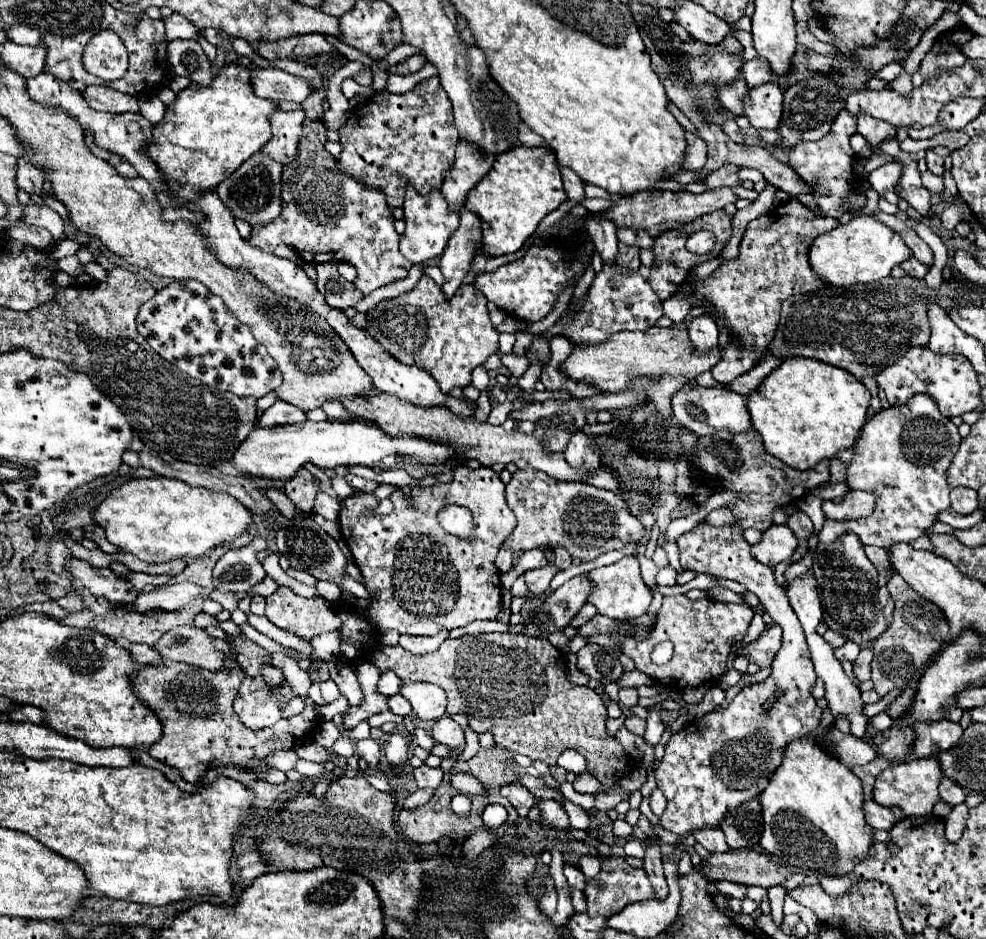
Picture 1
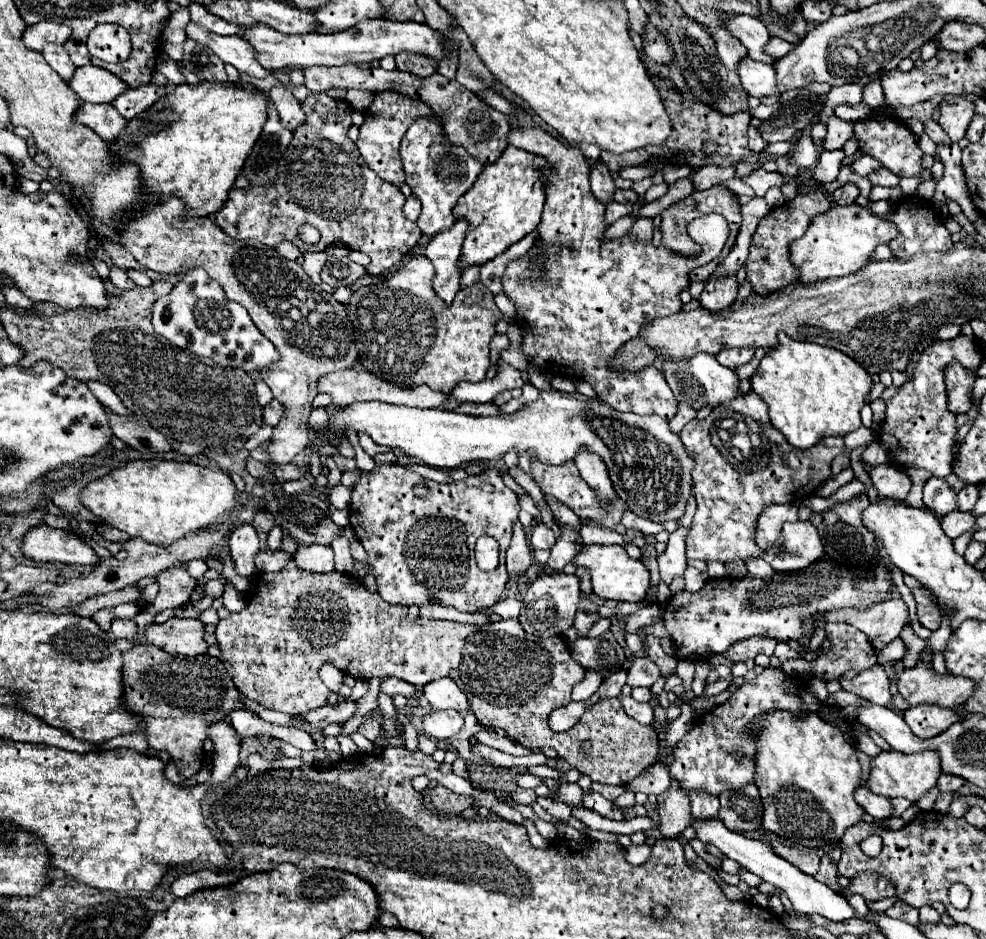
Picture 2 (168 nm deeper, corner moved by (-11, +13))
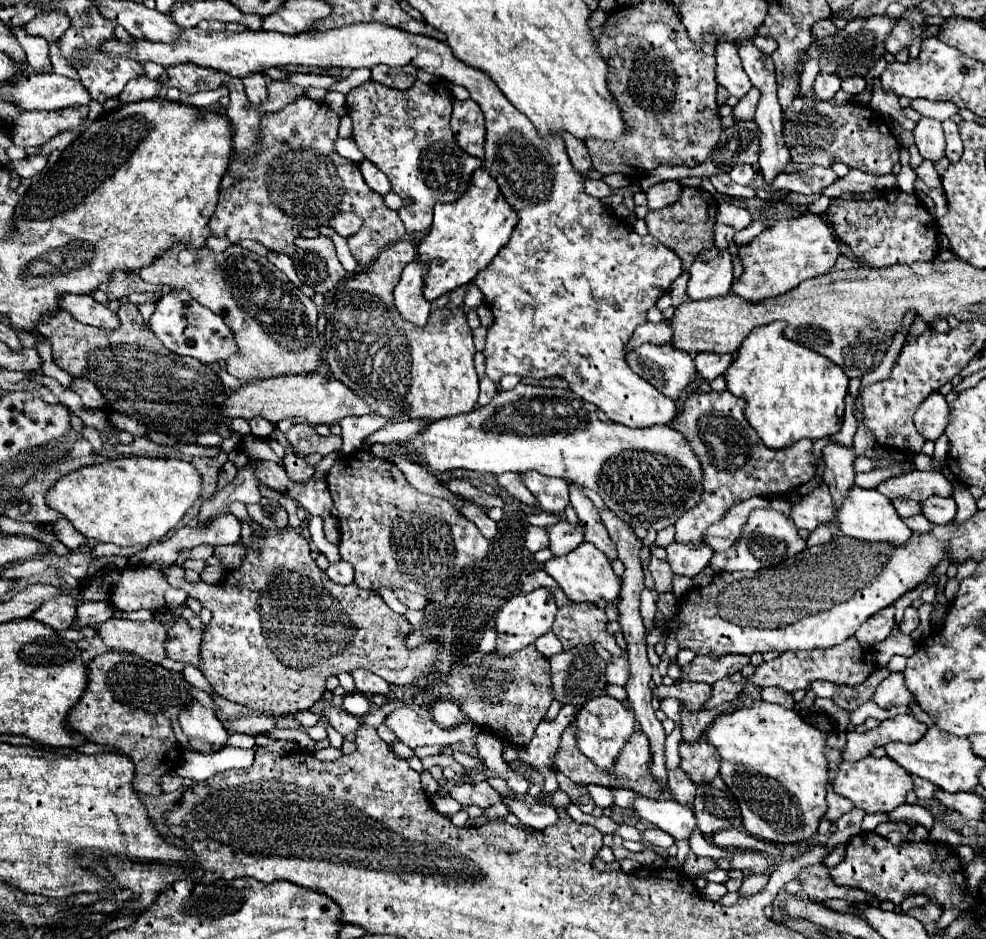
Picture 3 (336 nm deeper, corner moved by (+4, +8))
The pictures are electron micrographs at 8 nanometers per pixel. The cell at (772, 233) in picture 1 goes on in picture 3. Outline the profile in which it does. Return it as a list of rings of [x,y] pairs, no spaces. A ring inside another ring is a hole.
[[[697,353],[693,363],[695,363],[695,369],[699,373],[699,377],[703,377],[705,381],[713,381],[715,377],[723,375],[727,371],[727,367],[731,365],[733,357],[729,353]]]

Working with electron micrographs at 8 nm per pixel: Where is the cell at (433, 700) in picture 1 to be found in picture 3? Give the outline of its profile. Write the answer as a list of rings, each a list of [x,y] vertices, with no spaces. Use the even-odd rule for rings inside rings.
[[[437,701],[433,705],[433,721],[441,727],[455,727],[465,721],[465,713],[453,701]]]

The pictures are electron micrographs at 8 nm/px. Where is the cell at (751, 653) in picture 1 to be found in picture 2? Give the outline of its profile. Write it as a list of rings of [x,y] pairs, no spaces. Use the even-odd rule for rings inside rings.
[[[752,636],[748,640],[740,640],[736,644],[732,644],[724,656],[733,662],[742,662],[747,659],[754,659],[758,654],[772,654],[776,646],[776,638],[768,638],[768,636]]]

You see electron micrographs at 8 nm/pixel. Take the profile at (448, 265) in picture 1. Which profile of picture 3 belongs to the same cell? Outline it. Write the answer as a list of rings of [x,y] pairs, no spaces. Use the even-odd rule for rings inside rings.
[[[415,259],[403,269],[401,279],[393,289],[395,311],[415,327],[425,327],[429,317],[429,301],[421,297],[423,275],[425,275],[425,265],[421,265]]]

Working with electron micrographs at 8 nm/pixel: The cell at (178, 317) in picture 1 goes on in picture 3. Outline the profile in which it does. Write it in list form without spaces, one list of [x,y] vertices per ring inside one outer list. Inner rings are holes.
[[[185,289],[169,291],[157,301],[155,313],[151,315],[151,329],[169,351],[177,355],[189,355],[205,363],[225,361],[227,357],[237,353],[237,345],[233,345],[233,335],[229,333],[225,321],[221,321],[221,317],[205,309],[203,305],[197,305],[197,301],[193,301],[193,297],[185,293]]]

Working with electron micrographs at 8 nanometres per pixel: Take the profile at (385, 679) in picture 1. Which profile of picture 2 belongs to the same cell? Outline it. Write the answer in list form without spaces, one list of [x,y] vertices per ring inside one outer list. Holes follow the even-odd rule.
[[[372,678],[368,680],[369,690],[362,697],[362,700],[358,700],[358,704],[360,704],[360,710],[356,712],[356,716],[362,716],[362,714],[368,714],[368,712],[372,712],[372,710],[376,710],[377,704],[377,695],[379,693],[381,679],[380,678]]]

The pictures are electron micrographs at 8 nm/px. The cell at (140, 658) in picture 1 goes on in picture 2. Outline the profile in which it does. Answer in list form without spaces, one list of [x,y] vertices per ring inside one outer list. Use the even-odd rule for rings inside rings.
[[[116,618],[116,620],[112,620],[110,634],[112,634],[112,638],[136,640],[136,638],[138,638],[138,624],[136,624],[134,620],[122,620],[122,618]]]

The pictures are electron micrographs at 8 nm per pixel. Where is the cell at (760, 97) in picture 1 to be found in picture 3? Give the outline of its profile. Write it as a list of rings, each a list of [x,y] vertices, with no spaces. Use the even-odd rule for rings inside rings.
[[[719,41],[715,47],[715,59],[717,59],[717,83],[729,91],[733,97],[743,97],[751,89],[751,81],[747,73],[743,71],[737,43],[733,41]]]

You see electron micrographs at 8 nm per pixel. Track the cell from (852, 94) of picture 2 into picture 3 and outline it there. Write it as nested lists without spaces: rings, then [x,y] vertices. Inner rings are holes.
[[[819,73],[817,79],[815,79],[815,87],[813,91],[817,93],[819,99],[827,101],[827,99],[833,99],[835,93],[841,89],[841,79],[837,75],[831,75],[831,73]]]

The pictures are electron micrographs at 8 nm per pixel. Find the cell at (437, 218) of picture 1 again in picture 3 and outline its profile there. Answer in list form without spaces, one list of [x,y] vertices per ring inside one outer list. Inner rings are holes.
[[[419,79],[407,91],[397,91],[375,81],[367,81],[345,95],[347,115],[353,121],[353,139],[359,151],[365,155],[365,159],[375,163],[389,177],[391,191],[397,193],[403,201],[409,201],[397,211],[407,231],[427,231],[433,221],[433,205],[437,201],[459,199],[467,191],[473,171],[481,167],[481,159],[465,153],[453,137],[453,131],[449,127],[451,109],[453,109],[451,97],[453,95],[447,85],[423,83]]]

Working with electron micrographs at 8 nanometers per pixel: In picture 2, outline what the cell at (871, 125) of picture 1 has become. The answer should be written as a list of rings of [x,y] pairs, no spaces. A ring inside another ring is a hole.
[[[878,80],[870,82],[864,86],[864,104],[870,108],[870,110],[878,110],[882,108],[884,104],[884,92],[882,92],[882,86]]]

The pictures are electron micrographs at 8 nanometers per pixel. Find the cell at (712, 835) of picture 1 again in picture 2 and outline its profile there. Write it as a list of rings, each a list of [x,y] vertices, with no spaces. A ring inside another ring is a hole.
[[[692,792],[690,804],[692,804],[694,820],[714,820],[714,818],[718,818],[720,804],[718,804],[716,796],[708,796],[706,792]]]

